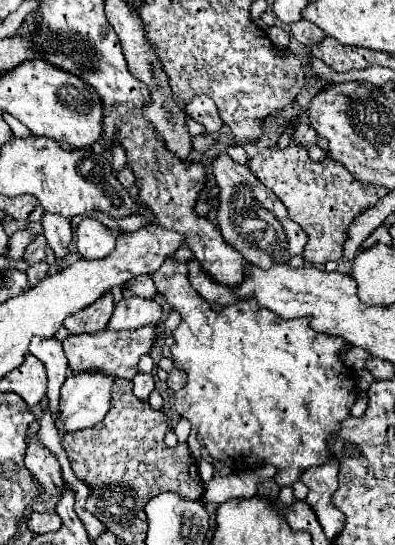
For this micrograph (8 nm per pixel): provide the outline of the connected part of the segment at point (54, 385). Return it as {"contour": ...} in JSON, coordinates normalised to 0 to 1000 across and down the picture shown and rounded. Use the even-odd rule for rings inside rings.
{"contour":[[[86,618],[76,629],[76,648],[111,662],[122,677],[122,743],[132,769],[142,772],[142,750],[152,750],[152,710],[172,688],[172,662],[162,655],[157,629],[147,629],[142,622]]]}

